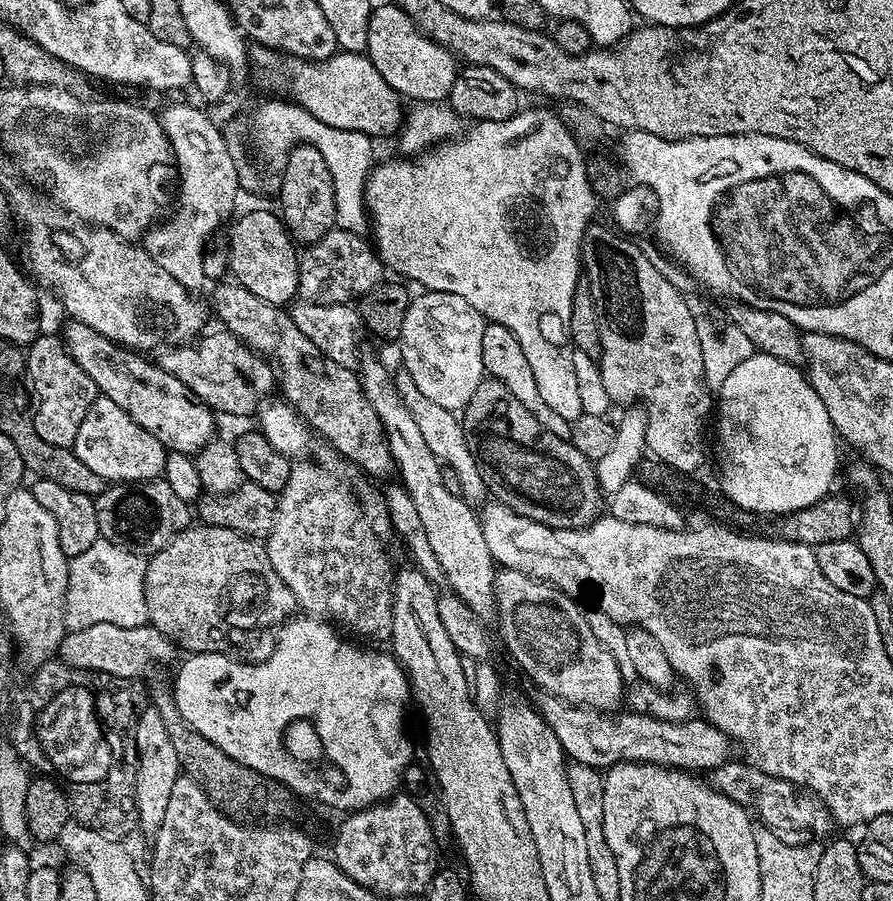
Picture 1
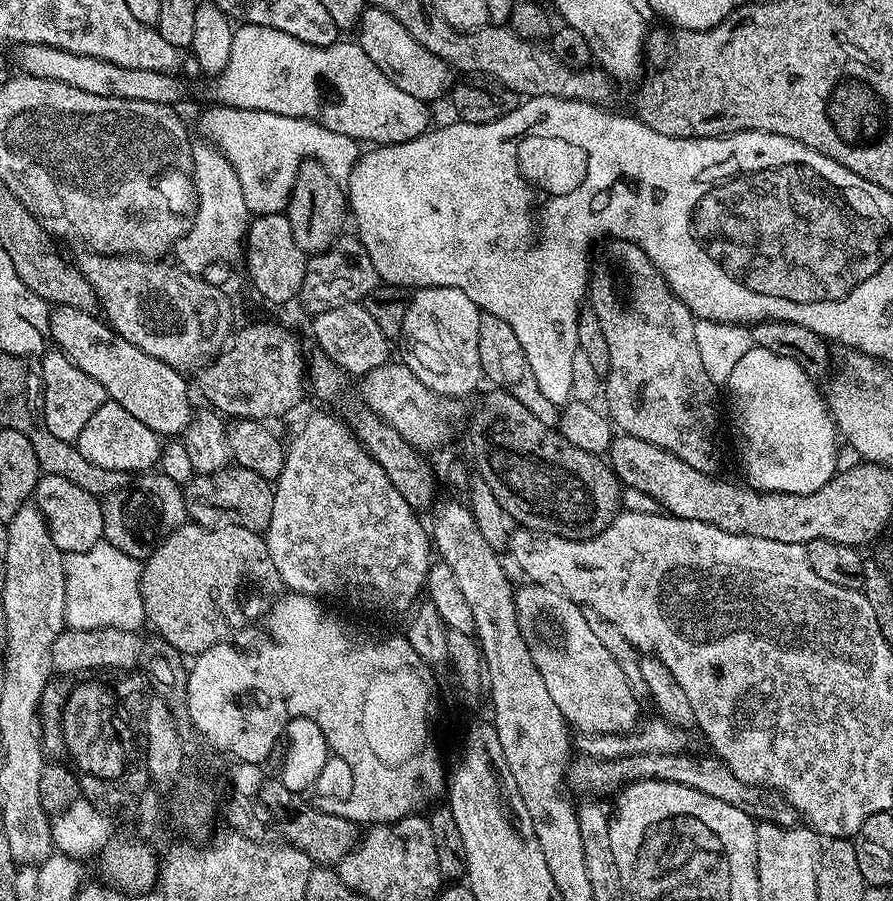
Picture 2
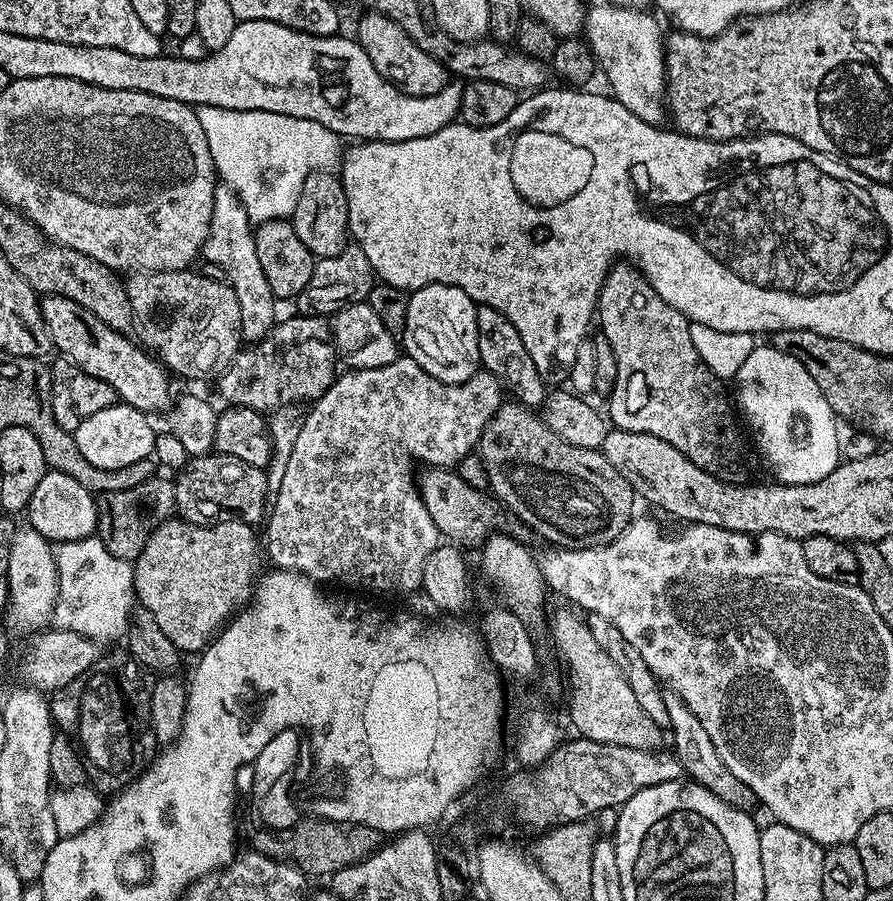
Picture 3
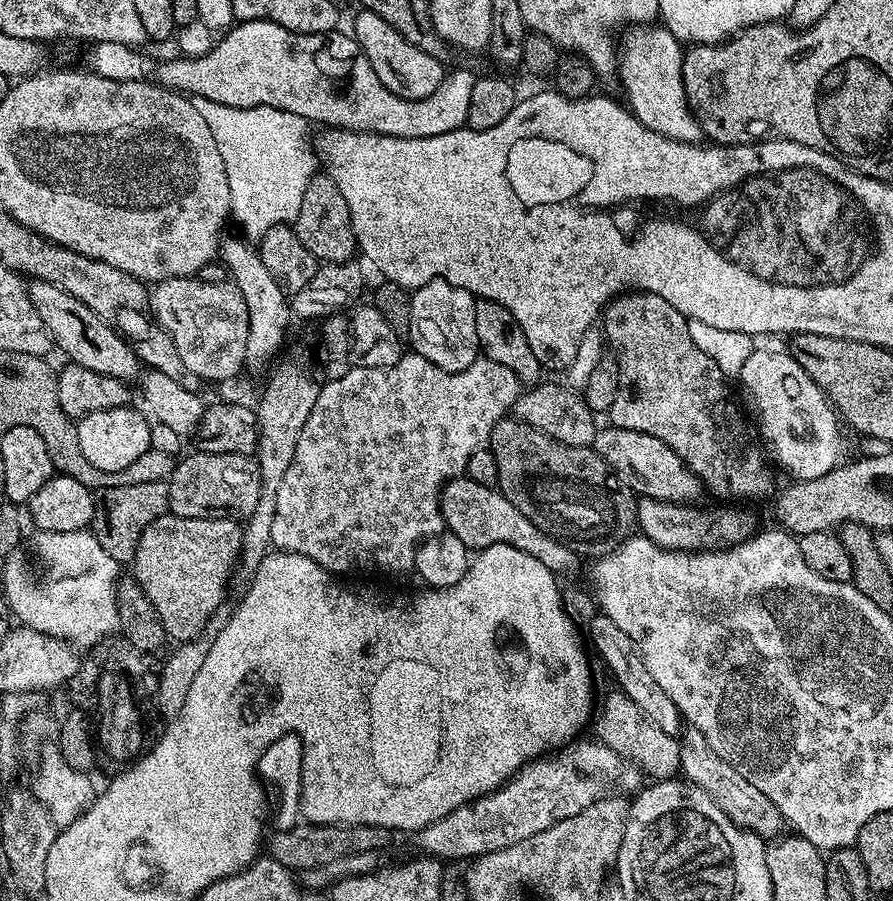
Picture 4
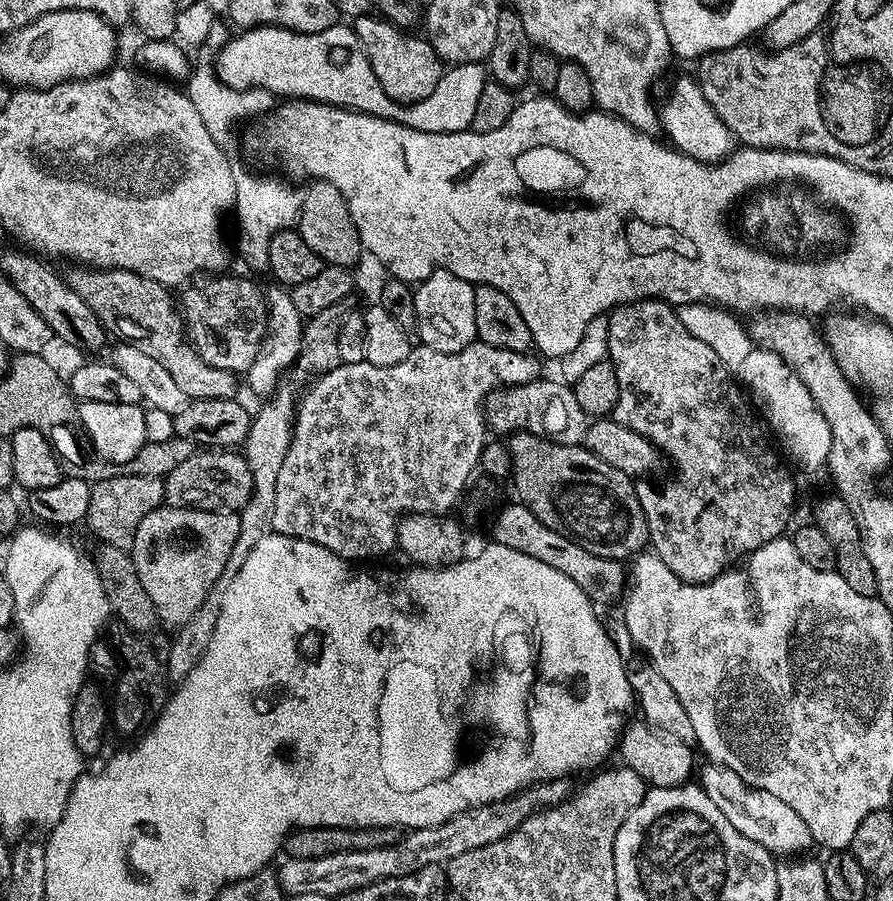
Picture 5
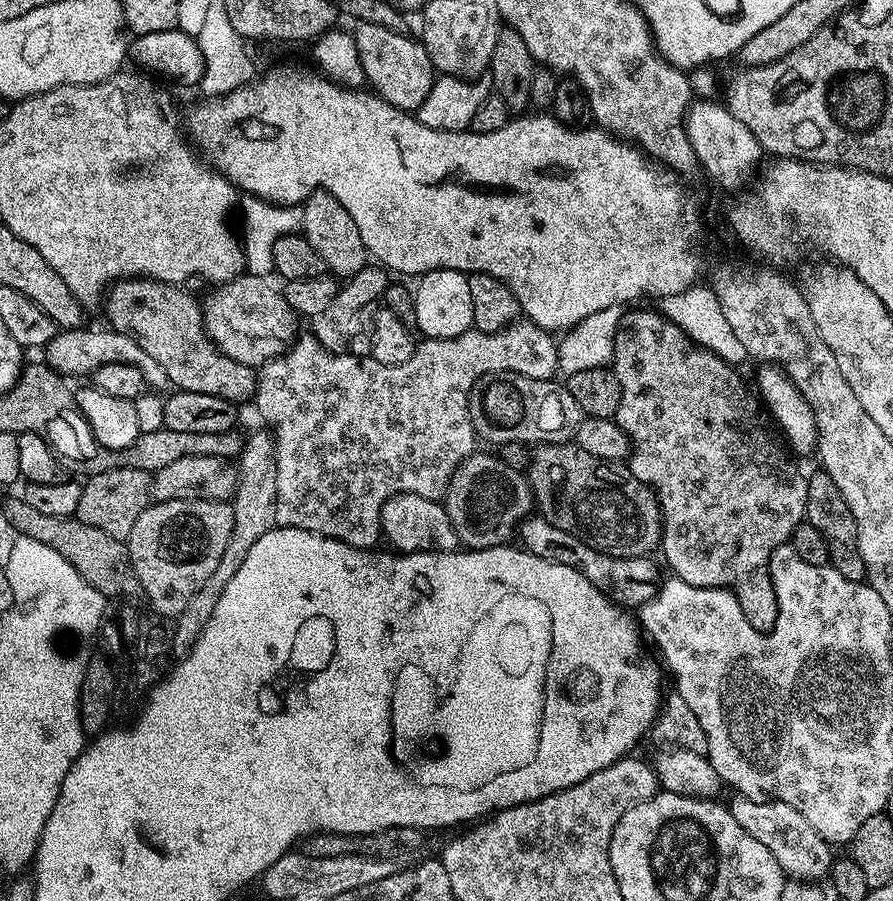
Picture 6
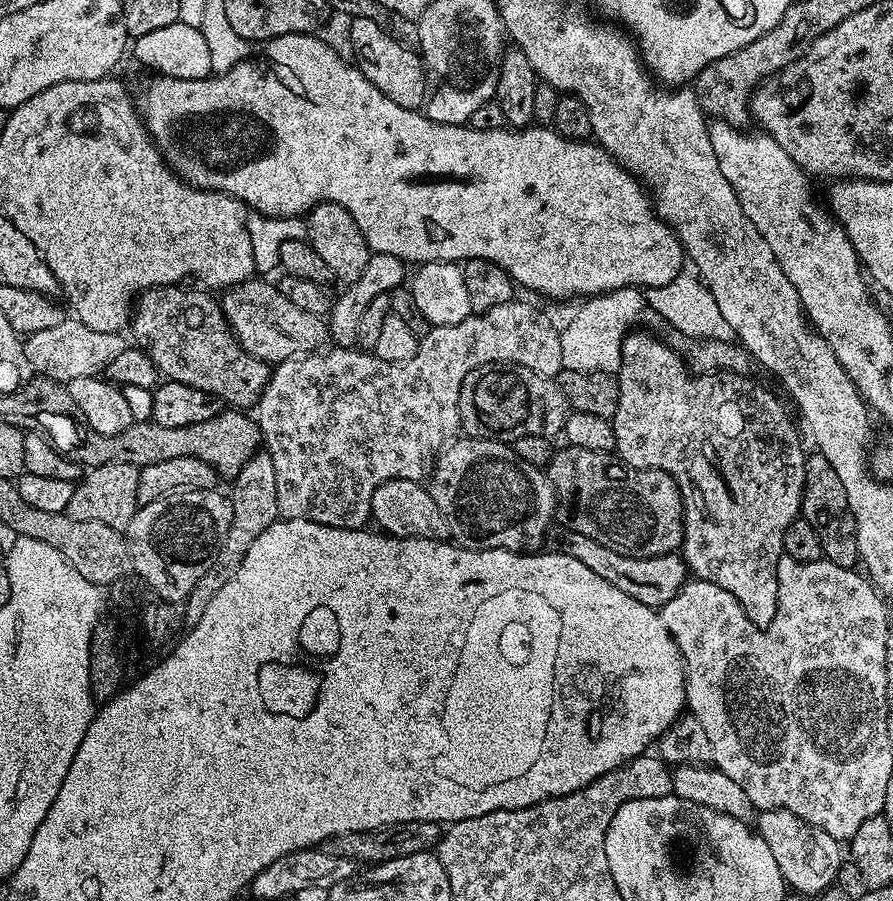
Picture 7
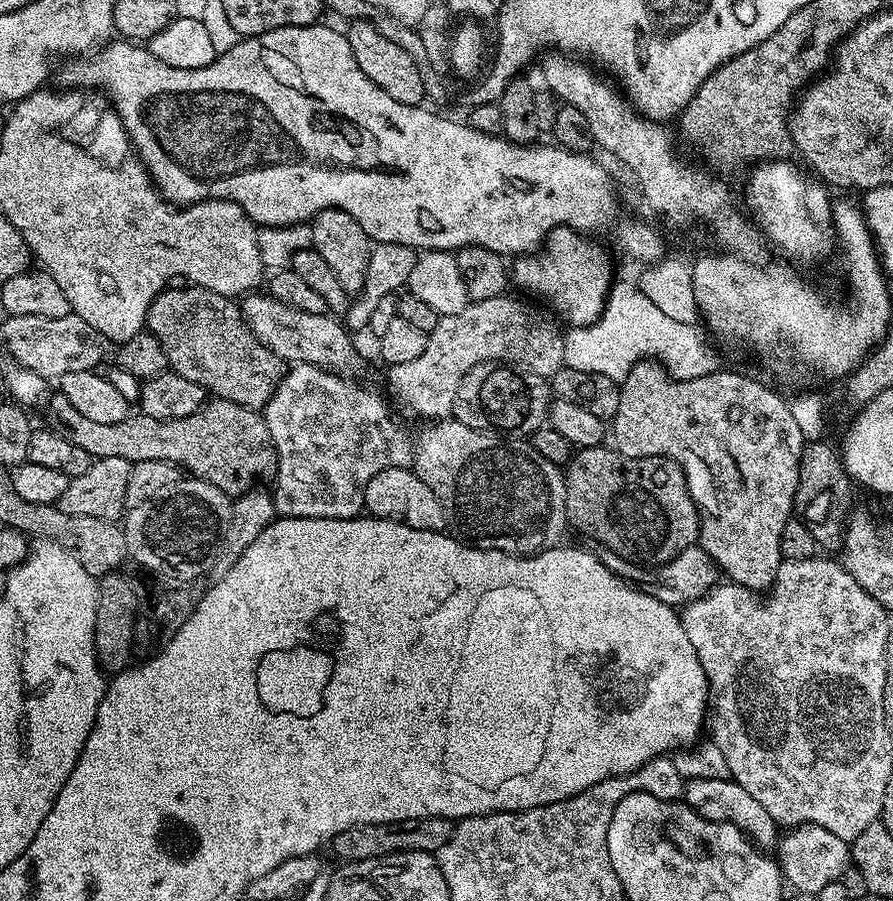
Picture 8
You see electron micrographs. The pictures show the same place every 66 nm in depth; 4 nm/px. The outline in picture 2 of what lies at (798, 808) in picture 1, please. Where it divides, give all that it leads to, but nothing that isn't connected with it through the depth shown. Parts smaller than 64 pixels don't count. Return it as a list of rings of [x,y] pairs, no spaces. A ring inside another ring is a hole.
[[[680,753],[678,755],[632,755],[616,760],[596,760],[592,757],[580,756],[573,759],[566,773],[569,787],[588,796],[613,795],[625,784],[642,780],[662,780],[674,782],[678,785],[690,786],[700,793],[723,800],[728,805],[735,806],[751,816],[753,819],[769,820],[773,824],[784,827],[795,827],[798,814],[794,808],[781,799],[773,798],[771,793],[759,785],[742,782],[721,760],[716,756],[710,758],[692,758],[692,755]]]

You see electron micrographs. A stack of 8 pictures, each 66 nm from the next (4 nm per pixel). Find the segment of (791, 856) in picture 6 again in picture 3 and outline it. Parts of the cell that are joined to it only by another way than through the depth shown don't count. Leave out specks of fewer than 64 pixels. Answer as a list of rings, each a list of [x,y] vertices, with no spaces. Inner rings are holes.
[[[673,692],[663,693],[664,706],[667,712],[667,725],[670,728],[670,742],[672,740],[672,753],[682,764],[684,772],[689,776],[693,783],[702,785],[703,788],[710,790],[712,794],[722,798],[727,804],[734,805],[736,808],[747,809],[749,802],[752,802],[752,791],[744,782],[738,781],[734,774],[730,773],[724,763],[718,758],[714,744],[710,740],[709,734],[703,729],[702,722],[698,721],[694,712],[690,710],[682,698],[678,698]]]

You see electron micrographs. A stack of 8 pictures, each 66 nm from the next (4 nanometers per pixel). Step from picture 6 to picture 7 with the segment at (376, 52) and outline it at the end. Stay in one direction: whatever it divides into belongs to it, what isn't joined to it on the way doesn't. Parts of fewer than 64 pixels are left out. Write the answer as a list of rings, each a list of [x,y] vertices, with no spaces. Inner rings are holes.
[[[351,18],[348,24],[348,44],[352,47],[351,59],[359,72],[366,77],[390,102],[417,110],[425,107],[430,95],[428,88],[429,73],[426,71],[420,53],[415,47],[398,42],[370,18]]]

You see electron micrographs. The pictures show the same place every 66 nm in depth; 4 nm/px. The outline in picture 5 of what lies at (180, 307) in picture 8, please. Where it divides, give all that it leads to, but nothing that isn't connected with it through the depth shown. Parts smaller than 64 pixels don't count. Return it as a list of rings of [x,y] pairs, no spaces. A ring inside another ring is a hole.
[[[72,266],[69,272],[66,272],[66,279],[70,290],[94,310],[94,314],[104,325],[105,329],[112,330],[120,324],[128,324],[128,332],[133,341],[139,344],[144,351],[150,354],[150,358],[158,358],[166,370],[170,370],[170,378],[174,378],[174,383],[186,394],[189,400],[205,400],[206,398],[218,398],[219,400],[231,400],[237,395],[236,380],[237,373],[227,372],[221,368],[215,368],[206,363],[186,339],[186,329],[182,319],[182,313],[178,307],[177,301],[172,300],[172,296],[165,285],[154,282],[154,278],[146,278],[142,274],[134,274],[130,270],[121,268],[98,268],[91,269],[87,266]]]

